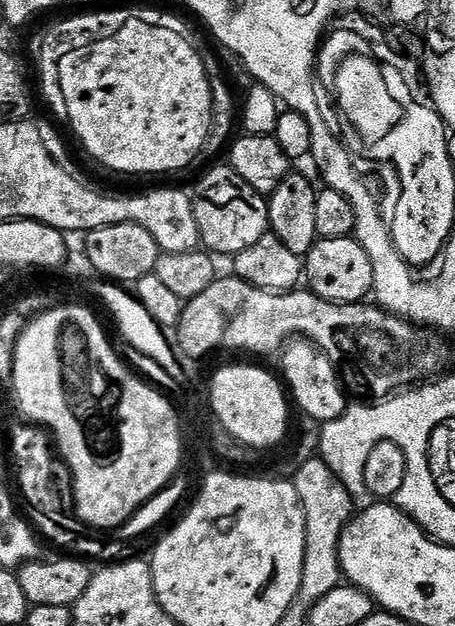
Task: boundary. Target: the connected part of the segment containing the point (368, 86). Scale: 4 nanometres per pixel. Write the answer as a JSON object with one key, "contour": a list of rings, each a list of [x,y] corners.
{"contour":[[[349,34],[336,35],[328,47],[324,49],[321,70],[324,80],[332,91],[336,91],[336,99],[340,99],[340,107],[344,107],[344,115],[348,115],[348,123],[352,123],[352,133],[364,133],[370,139],[382,137],[398,119],[400,109],[388,95],[388,87],[384,87],[384,79],[380,79],[380,71],[372,67],[372,59],[362,53],[354,53],[356,38]]]}

